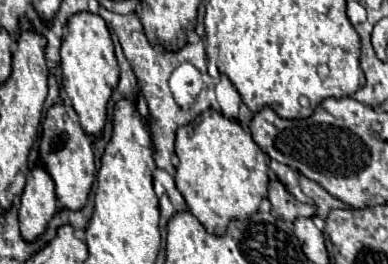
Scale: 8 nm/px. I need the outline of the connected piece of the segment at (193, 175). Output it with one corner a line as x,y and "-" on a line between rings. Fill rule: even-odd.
206,112
200,116
196,128
180,128
176,134
176,156
180,160
176,168
176,188
184,196
188,210
198,218
198,222
214,236
226,234
226,228
234,220
250,218
258,212
262,198
268,192
268,164
266,154
252,140
250,132
246,132
238,122
224,118
220,112

